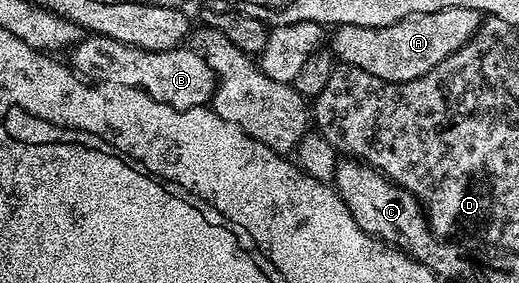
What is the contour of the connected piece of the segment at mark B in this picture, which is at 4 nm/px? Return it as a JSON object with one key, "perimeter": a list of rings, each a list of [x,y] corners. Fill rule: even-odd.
{"perimeter":[[[90,34],[72,48],[71,66],[86,81],[114,83],[131,89],[139,89],[143,93],[147,93],[147,97],[151,97],[163,105],[171,105],[180,111],[195,109],[206,106],[212,100],[213,91],[217,87],[217,77],[214,75],[211,65],[207,65],[207,61],[201,56],[200,50],[188,51],[187,48],[188,46],[182,45],[166,51],[148,51],[142,47],[132,47],[126,43],[108,39],[102,35]]]}

